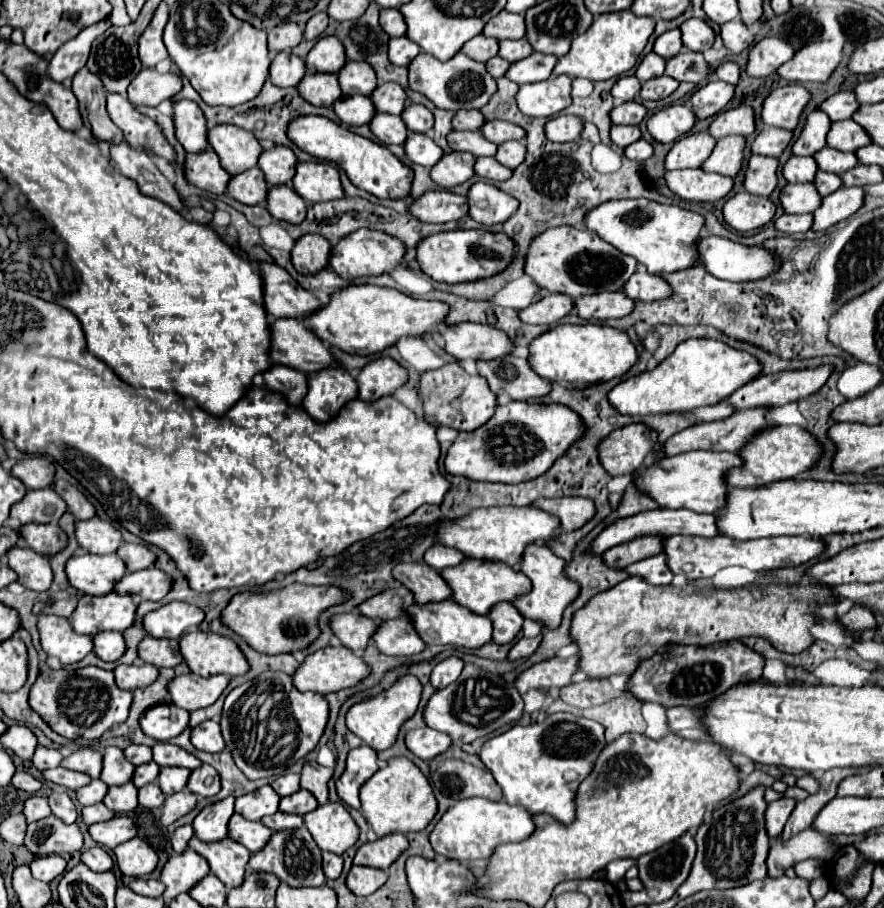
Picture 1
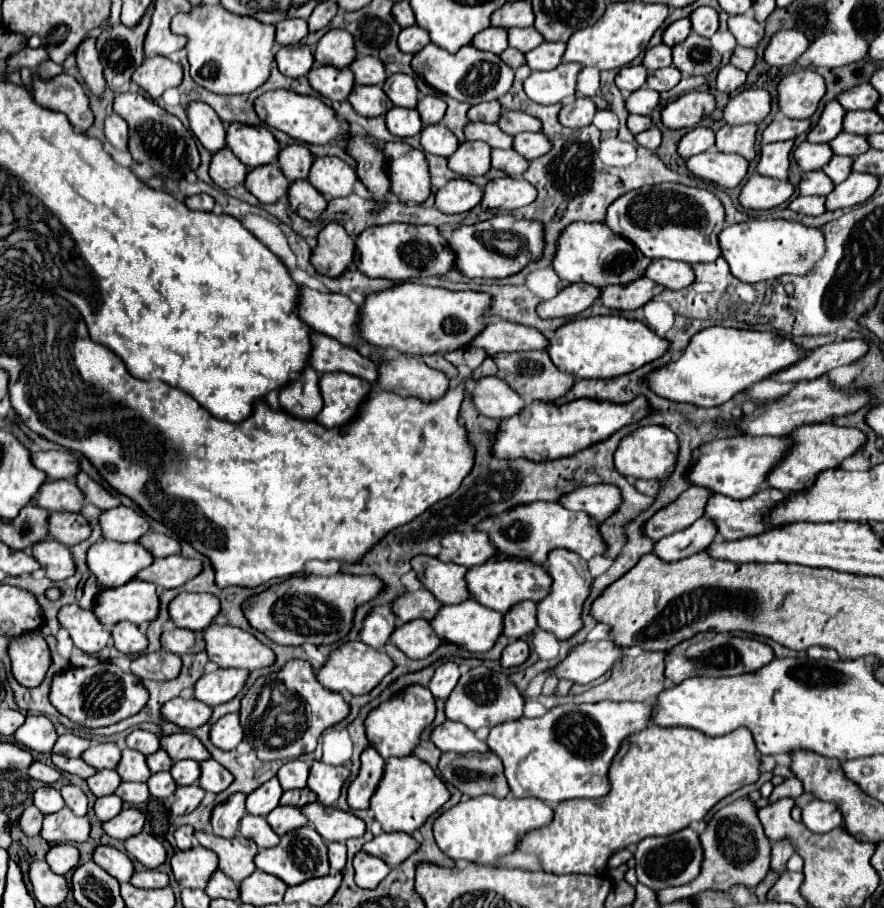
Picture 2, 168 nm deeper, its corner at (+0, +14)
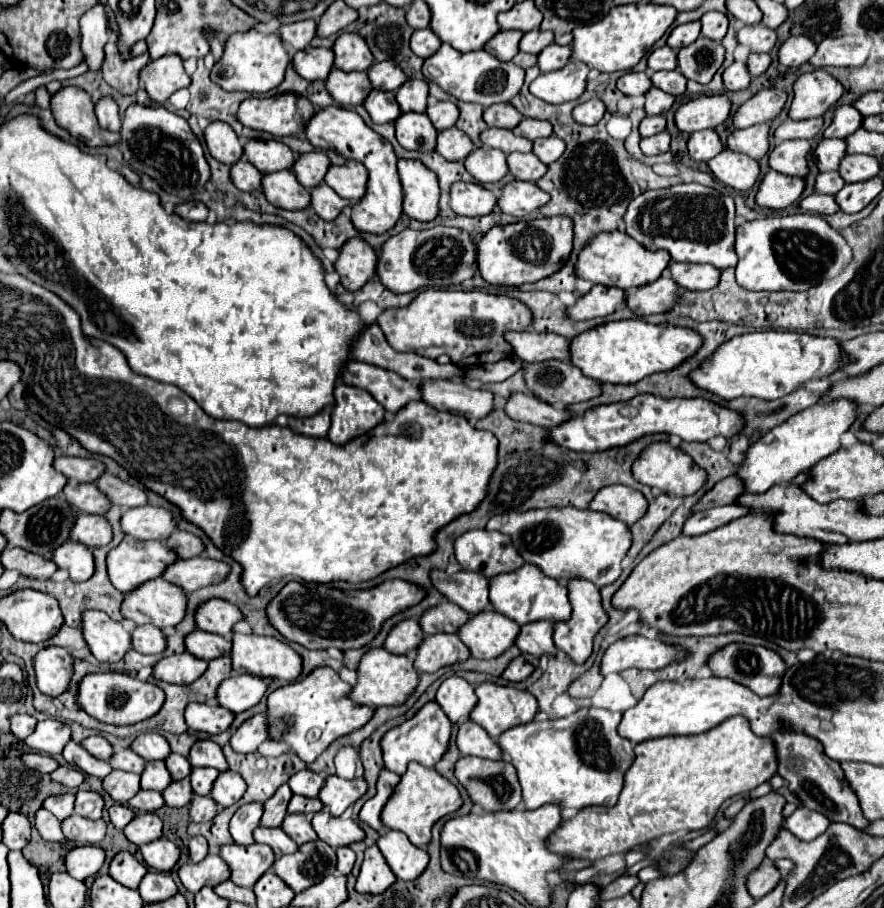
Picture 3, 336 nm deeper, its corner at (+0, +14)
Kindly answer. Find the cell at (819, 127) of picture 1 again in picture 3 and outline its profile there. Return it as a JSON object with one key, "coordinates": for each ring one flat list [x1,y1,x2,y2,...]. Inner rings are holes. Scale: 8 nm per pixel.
{"coordinates":[[840,106,834,112,832,124,826,128,824,138,846,138,862,126,862,116,854,106]]}

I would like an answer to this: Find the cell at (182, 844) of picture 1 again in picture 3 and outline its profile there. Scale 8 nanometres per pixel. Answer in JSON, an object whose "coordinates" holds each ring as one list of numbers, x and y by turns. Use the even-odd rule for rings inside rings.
{"coordinates":[[192,836,188,848,190,848,192,862,202,862,206,858,206,854,208,854,208,842,202,836]]}

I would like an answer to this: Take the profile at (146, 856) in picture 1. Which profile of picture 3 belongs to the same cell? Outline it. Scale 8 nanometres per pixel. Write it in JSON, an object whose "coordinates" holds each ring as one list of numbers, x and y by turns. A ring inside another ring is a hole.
{"coordinates":[[166,838,144,844,140,846,140,850,142,850,144,862,158,872,170,872,180,858,180,848]]}

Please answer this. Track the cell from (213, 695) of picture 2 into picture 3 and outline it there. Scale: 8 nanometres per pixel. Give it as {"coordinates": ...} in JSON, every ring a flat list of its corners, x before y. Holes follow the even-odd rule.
{"coordinates":[[240,674,220,684,218,702,232,712,244,712,256,706,264,698,266,690,268,690,268,682,264,678,252,674]]}

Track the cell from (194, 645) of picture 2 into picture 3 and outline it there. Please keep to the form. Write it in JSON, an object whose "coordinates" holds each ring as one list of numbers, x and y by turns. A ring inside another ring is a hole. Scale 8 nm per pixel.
{"coordinates":[[194,630,186,636,186,650,202,660,214,660,220,656,228,656,232,650,232,638,224,638,218,634,208,634,202,630]]}

